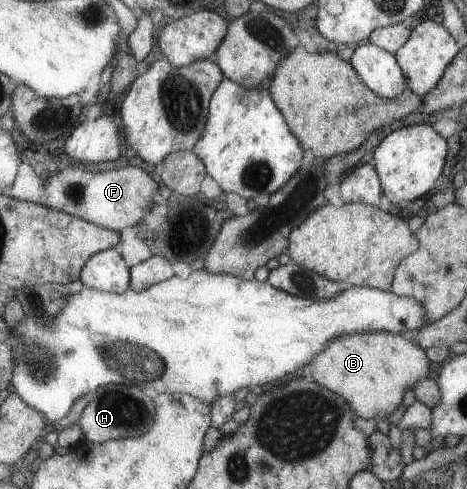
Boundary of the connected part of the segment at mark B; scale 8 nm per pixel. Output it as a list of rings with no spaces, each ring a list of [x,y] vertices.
[[[385,331],[343,335],[329,341],[317,357],[304,369],[306,376],[339,396],[361,418],[384,419],[399,404],[403,392],[429,374],[426,351],[406,342],[401,334]]]

